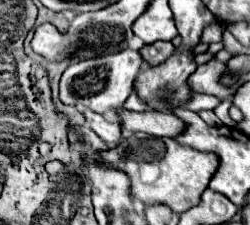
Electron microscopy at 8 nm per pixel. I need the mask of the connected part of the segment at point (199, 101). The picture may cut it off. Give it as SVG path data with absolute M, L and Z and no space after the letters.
M192 94L190 102L186 104L186 108L200 112L200 110L214 110L220 104L220 98L216 96L208 96L208 94Z

